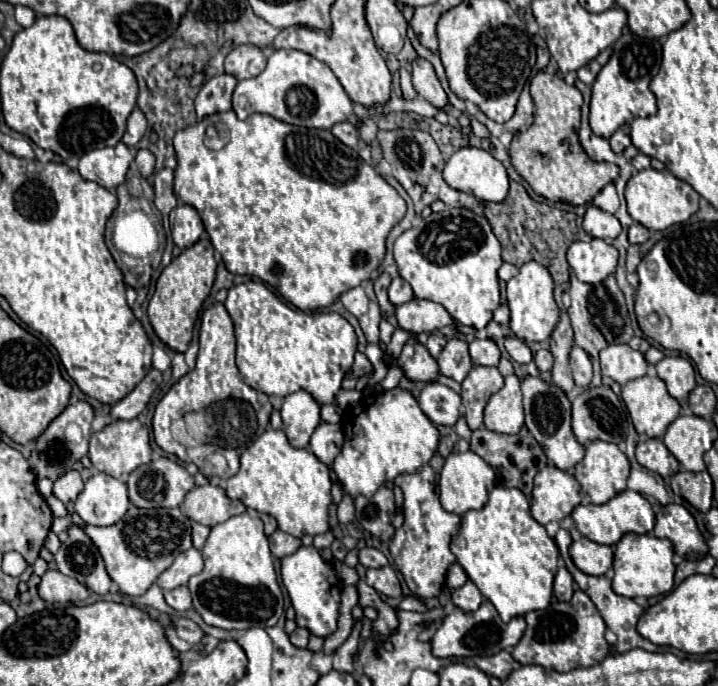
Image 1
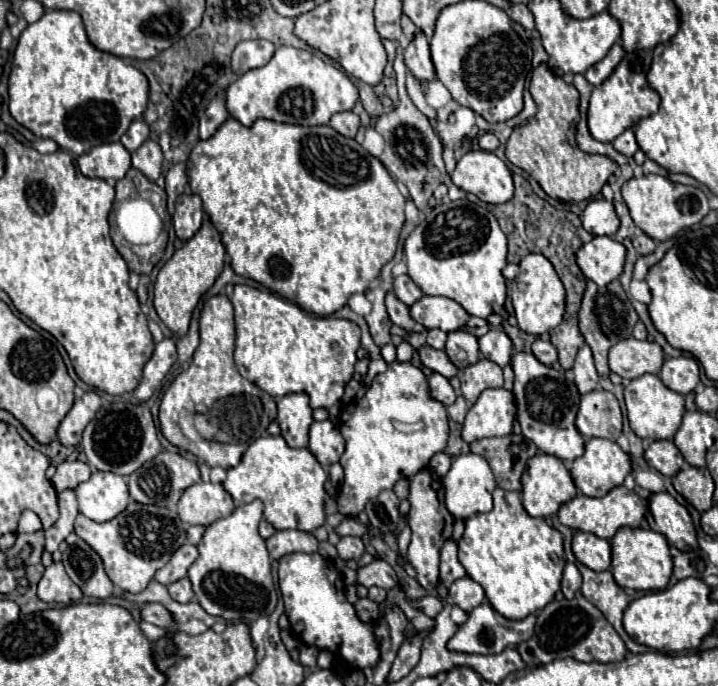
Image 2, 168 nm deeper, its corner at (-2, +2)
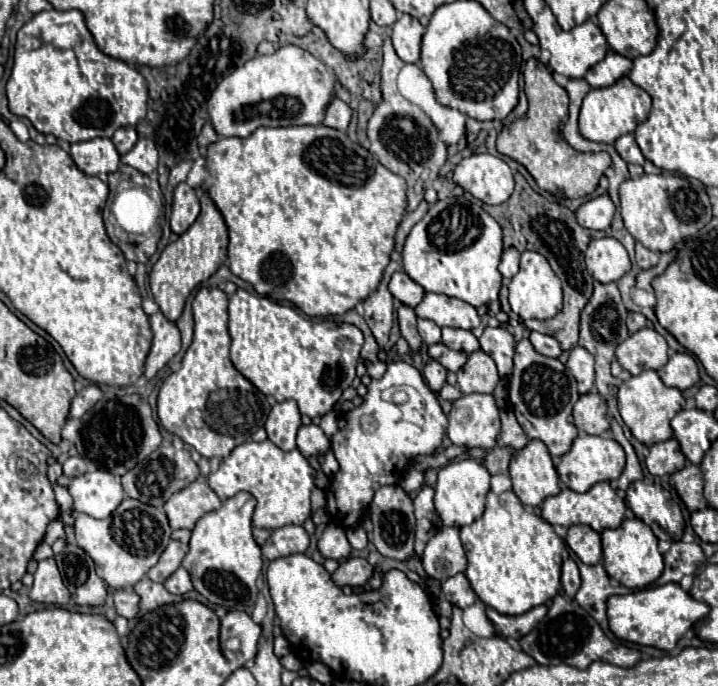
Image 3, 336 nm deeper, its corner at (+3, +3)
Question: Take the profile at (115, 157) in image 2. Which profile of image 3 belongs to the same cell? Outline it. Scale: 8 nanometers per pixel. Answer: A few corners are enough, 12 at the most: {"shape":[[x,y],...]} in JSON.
{"shape":[[110,139],[72,145],[76,167],[86,175],[114,173],[120,153]]}

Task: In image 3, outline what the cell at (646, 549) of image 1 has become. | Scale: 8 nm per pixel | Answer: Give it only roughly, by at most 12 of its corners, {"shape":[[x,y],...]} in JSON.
{"shape":[[638,519],[604,529],[608,575],[628,589],[664,571],[658,539]]}

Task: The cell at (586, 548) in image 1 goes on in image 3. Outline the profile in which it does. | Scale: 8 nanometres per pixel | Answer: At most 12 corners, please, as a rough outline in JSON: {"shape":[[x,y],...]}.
{"shape":[[572,525],[566,543],[586,565],[602,561],[600,533]]}

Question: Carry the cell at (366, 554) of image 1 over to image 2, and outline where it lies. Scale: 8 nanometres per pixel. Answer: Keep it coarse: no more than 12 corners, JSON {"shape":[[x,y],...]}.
{"shape":[[345,536],[337,542],[343,560],[359,560],[365,552],[361,538]]}

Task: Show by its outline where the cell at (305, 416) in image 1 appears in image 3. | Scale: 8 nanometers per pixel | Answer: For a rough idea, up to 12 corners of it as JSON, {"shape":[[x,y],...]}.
{"shape":[[294,401],[276,403],[266,419],[268,439],[296,449],[300,411]]}

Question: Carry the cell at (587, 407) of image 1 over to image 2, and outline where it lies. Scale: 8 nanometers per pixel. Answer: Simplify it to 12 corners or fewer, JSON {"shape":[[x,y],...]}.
{"shape":[[605,390],[581,396],[577,430],[617,440],[621,408]]}

